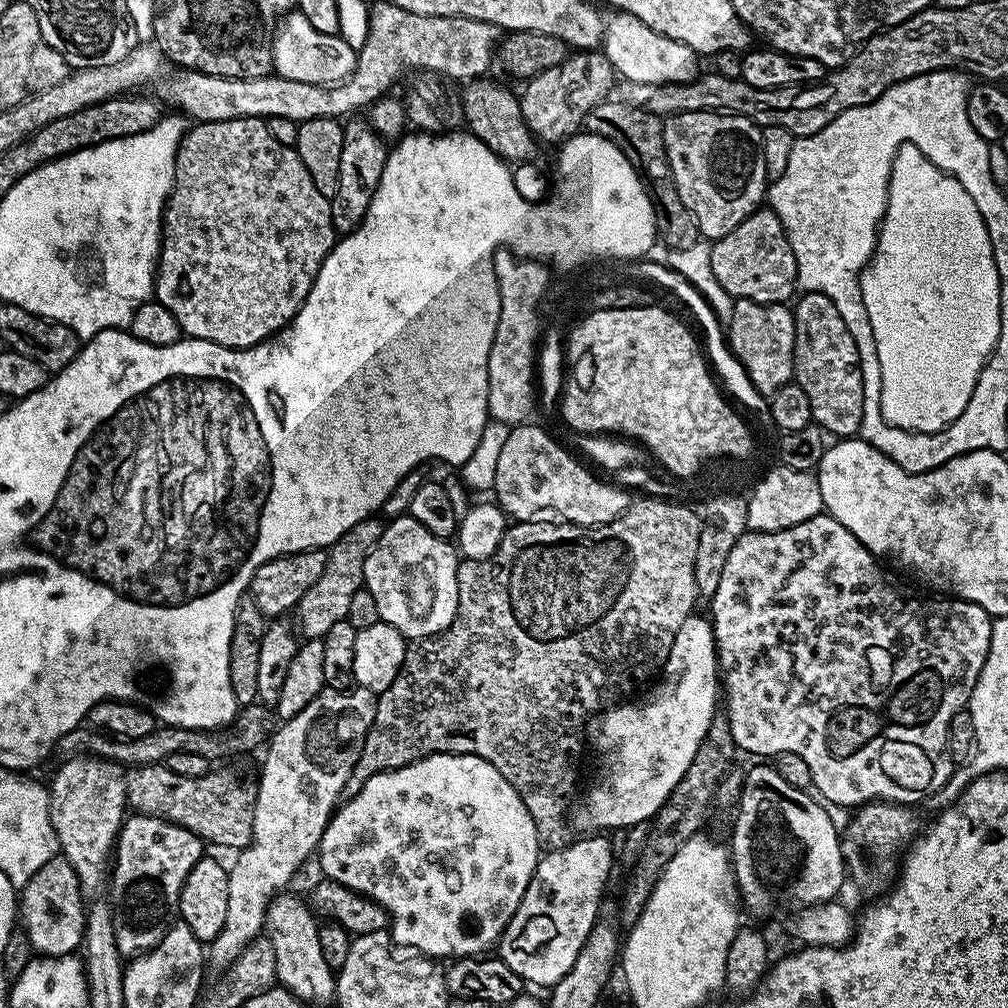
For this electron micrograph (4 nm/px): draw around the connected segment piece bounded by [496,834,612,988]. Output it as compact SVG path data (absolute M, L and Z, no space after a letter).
M592 834L589 836L592 836L589 840L580 840L577 844L569 843L565 847L541 855L518 910L515 911L506 930L500 936L500 942L496 946L499 958L529 985L536 984L551 988L557 984L578 958L599 916L600 905L606 894L604 883L607 882L608 871L612 868L612 844L604 837L607 835Z

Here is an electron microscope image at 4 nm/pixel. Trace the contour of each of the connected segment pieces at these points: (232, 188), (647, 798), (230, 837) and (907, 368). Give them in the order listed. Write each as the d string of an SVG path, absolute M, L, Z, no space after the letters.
M261 117L196 122L184 133L176 155L176 178L172 185L172 193L168 195L168 202L164 206L160 258L156 261L154 299L166 306L166 310L170 310L174 318L178 318L178 326L185 337L218 342L218 346L227 348L253 348L291 324L302 302L306 302L306 294L310 294L310 286L314 286L318 270L337 239L338 233L332 224L331 199L324 196L322 190L318 190L318 186L314 186L306 166L302 166L302 158L298 158L296 149L284 148L282 142L278 142L278 138L270 134L267 123Z
M693 614L686 618L686 622L682 622L662 672L664 681L645 700L637 704L621 702L603 709L599 715L587 721L586 736L591 747L593 744L600 755L600 769L588 788L584 808L576 814L576 822L580 827L592 828L588 830L627 830L635 824L651 821L674 786L678 786L682 774L686 774L686 766L694 762L694 754L698 754L698 746L702 746L702 738L706 738L706 726L710 726L712 716L718 710L716 639L712 636L711 623L705 617L703 620L699 614Z
M142 764L133 767L127 773L128 808L146 816L160 816L190 830L209 845L221 844L224 848L239 850L252 843L252 810L254 796L248 792L232 776L224 772L205 771L203 776L187 776L178 774L162 764Z
M904 144L896 152L888 179L888 205L876 234L876 250L860 274L860 289L874 326L882 370L880 405L886 422L907 432L940 432L966 410L982 366L998 342L1000 279L990 234L974 198L913 144Z

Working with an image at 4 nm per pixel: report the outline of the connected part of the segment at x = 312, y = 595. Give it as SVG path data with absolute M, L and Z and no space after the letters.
M369 518L350 526L342 538L338 538L327 549L326 570L322 570L322 578L302 594L300 603L294 609L295 627L304 640L318 640L324 637L326 630L334 626L334 622L342 622L347 618L347 611L354 594L364 588L364 567L366 558L374 550L376 543L386 527L383 519Z

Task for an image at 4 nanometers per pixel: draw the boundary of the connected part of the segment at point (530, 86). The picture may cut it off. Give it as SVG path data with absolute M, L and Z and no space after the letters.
M580 50L570 54L563 63L552 66L549 70L539 72L524 85L524 92L519 95L520 110L523 114L524 124L535 139L541 143L563 143L579 131L583 125L585 116L594 108L609 99L616 85L616 71L608 58L600 50Z

